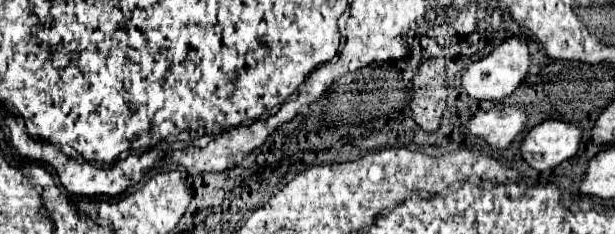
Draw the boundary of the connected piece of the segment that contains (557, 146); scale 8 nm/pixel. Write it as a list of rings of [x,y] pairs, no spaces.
[[[554,119],[544,121],[524,137],[522,157],[538,171],[552,169],[578,153],[582,145],[582,133],[584,129],[578,123]]]

